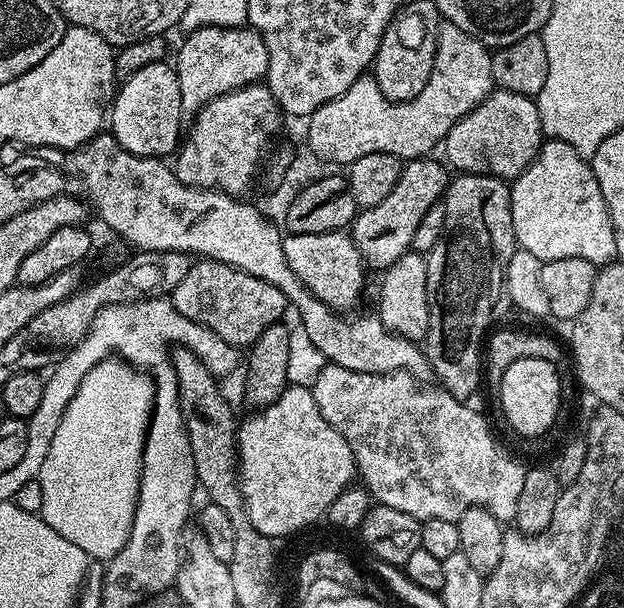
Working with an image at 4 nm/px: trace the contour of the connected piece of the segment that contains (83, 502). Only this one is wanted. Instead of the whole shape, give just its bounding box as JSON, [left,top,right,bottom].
[37,359,155,561]

